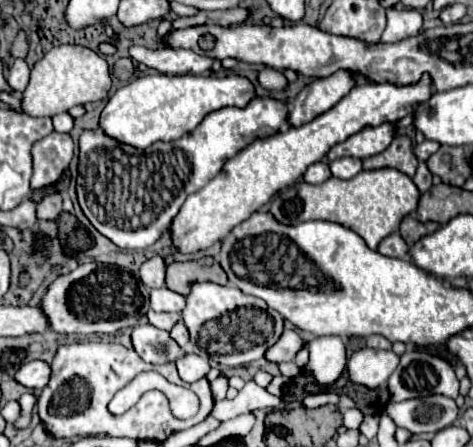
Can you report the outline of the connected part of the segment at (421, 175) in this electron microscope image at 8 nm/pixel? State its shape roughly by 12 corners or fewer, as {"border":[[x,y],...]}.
{"border":[[420,162],[412,180],[420,192],[432,186],[432,174]]}

